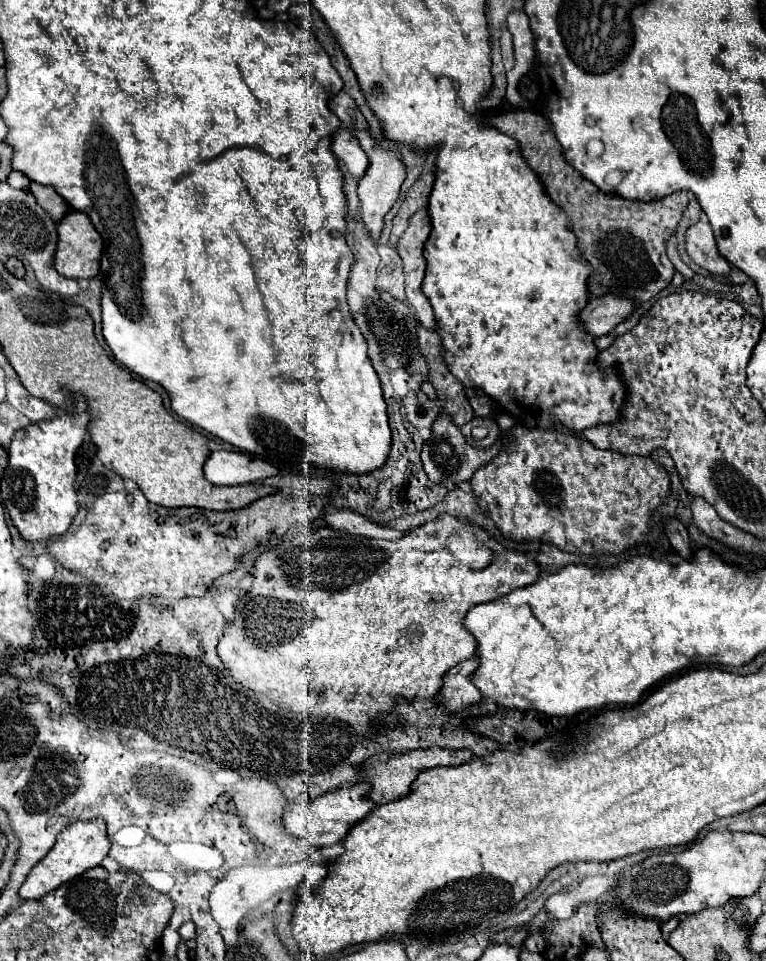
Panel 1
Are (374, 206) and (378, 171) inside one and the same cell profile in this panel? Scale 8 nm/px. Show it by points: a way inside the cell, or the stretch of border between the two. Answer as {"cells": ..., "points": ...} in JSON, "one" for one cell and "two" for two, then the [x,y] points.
{"cells":"one","points":[[373,189]]}

